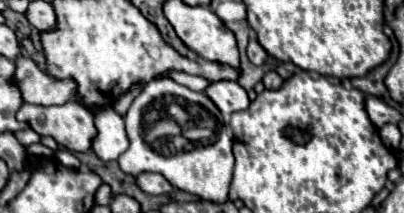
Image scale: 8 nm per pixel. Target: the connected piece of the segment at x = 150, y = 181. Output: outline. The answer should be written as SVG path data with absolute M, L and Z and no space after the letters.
M140 173L136 177L136 183L140 185L140 189L144 189L150 195L170 195L172 193L172 185L160 173Z

